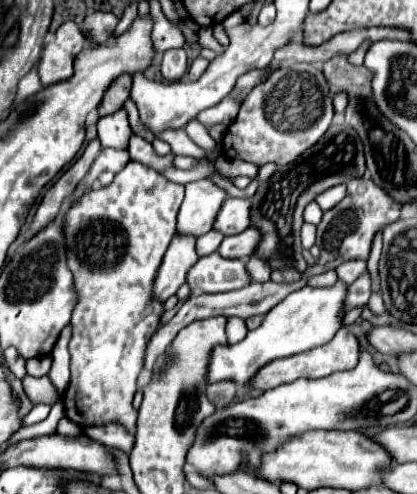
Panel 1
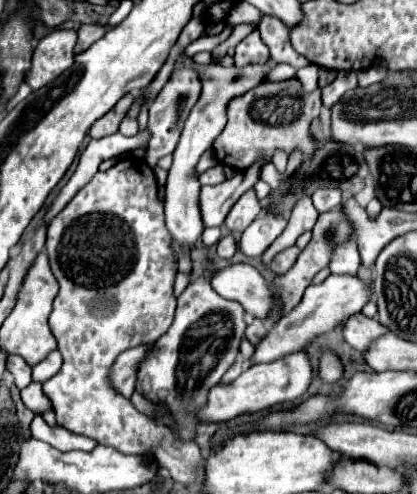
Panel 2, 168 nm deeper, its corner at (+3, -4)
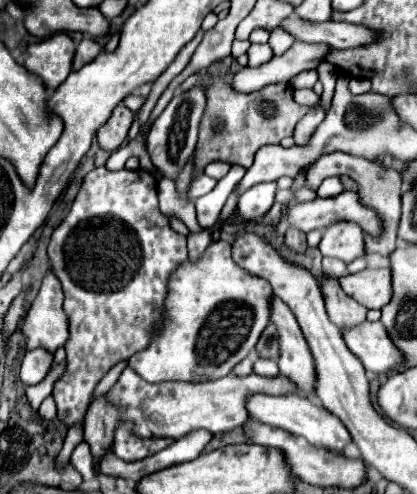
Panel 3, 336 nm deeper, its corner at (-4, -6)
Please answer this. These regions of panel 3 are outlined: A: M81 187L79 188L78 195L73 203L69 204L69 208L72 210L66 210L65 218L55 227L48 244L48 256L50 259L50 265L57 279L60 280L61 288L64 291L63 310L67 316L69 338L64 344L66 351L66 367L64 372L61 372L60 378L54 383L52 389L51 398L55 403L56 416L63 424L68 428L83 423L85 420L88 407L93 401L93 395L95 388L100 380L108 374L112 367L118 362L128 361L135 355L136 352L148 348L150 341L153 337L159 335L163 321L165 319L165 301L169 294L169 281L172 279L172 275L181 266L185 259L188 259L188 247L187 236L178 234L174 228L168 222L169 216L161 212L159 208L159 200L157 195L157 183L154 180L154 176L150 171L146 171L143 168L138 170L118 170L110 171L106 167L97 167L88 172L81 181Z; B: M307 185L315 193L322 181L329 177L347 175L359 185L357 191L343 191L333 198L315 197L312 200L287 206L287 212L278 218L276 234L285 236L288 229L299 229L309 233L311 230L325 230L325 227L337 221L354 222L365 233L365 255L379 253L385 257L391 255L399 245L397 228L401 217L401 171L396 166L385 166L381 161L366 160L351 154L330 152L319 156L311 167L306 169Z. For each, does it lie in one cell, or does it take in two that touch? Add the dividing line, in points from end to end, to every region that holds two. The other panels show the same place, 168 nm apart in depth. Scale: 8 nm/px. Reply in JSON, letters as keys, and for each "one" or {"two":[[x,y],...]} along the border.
{"A":"one","B":{"two":[[357,191],[360,200],[376,213],[381,223],[381,231],[376,236],[365,235]]}}

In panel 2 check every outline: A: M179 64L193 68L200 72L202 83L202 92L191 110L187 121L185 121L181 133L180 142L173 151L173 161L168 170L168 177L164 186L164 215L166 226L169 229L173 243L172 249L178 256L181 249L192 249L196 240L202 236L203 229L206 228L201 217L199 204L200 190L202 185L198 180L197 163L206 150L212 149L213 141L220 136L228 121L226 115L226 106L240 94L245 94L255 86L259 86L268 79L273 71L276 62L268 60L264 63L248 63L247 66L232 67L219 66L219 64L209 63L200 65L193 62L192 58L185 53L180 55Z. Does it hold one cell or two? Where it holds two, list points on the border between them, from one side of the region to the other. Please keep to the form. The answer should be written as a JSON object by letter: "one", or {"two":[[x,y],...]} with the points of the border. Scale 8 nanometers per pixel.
{"A":"one"}

